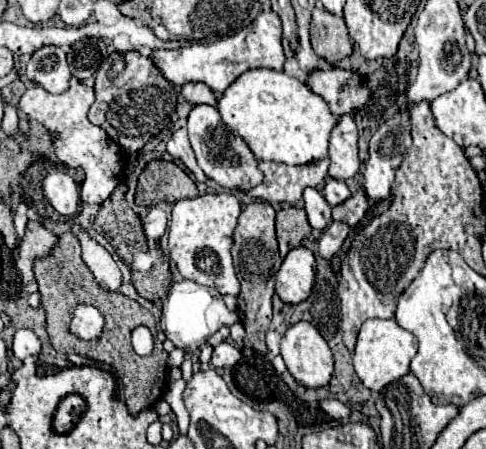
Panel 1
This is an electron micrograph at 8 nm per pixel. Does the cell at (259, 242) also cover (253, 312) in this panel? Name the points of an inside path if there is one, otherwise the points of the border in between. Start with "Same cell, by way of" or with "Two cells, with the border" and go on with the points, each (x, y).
Same cell, by way of (264, 277)

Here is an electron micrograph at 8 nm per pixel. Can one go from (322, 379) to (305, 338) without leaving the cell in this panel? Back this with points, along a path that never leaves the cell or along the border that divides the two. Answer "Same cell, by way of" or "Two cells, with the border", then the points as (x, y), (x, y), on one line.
Same cell, by way of (316, 358)

